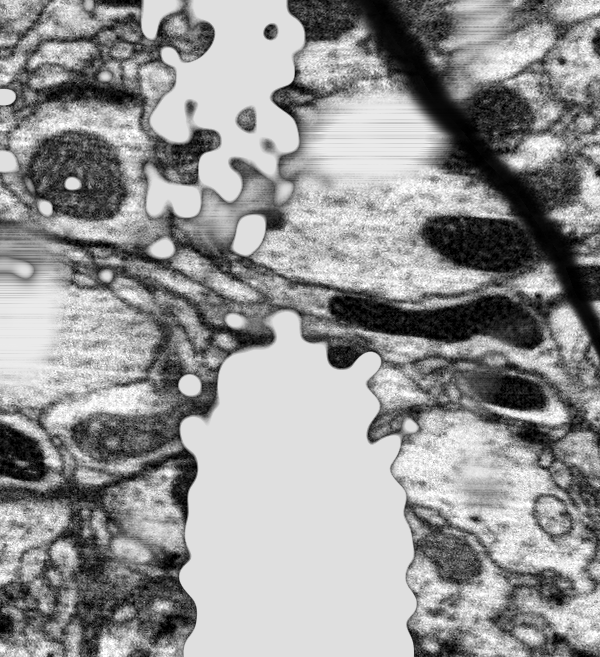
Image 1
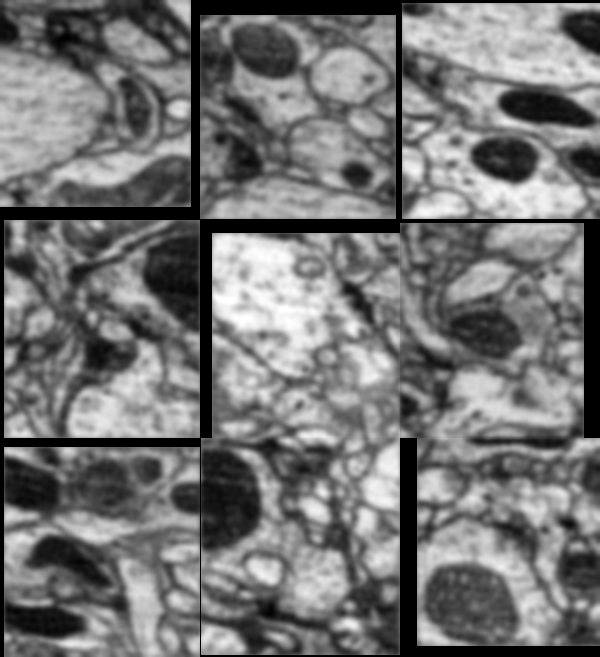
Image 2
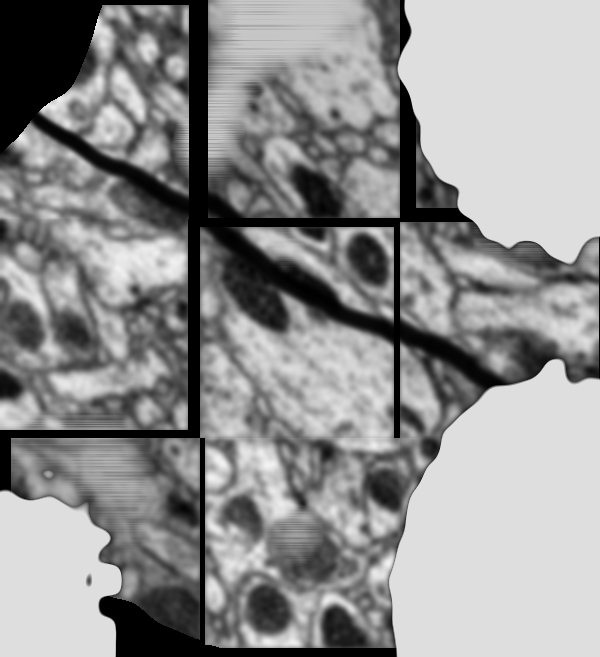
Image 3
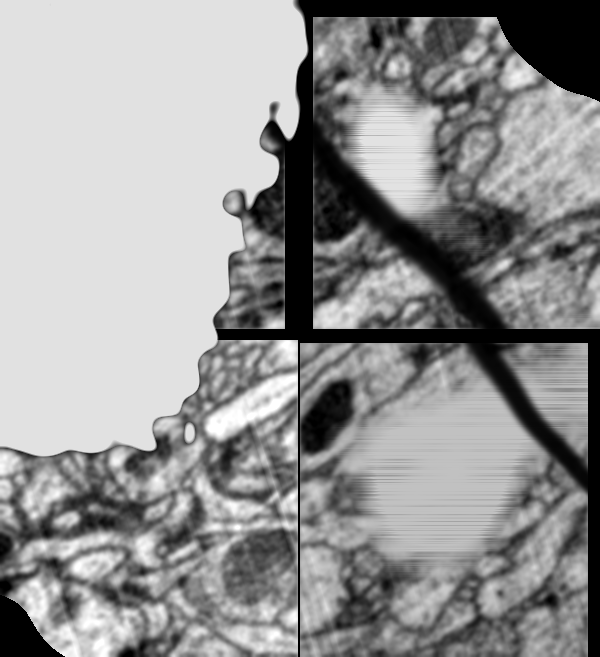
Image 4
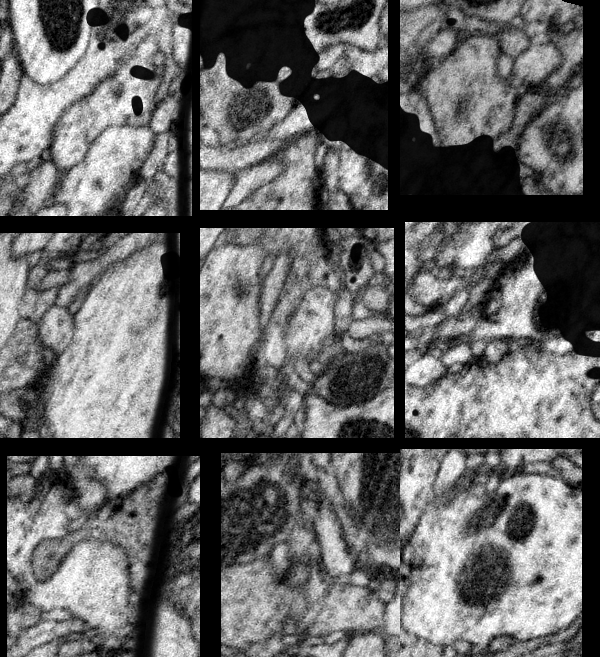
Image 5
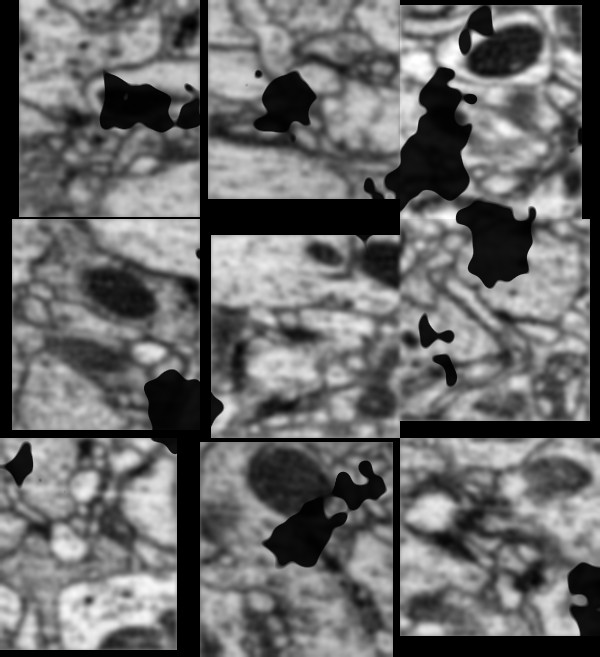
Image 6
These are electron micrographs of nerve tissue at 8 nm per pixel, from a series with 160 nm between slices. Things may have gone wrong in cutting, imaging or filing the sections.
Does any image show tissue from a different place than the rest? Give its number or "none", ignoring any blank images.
none

